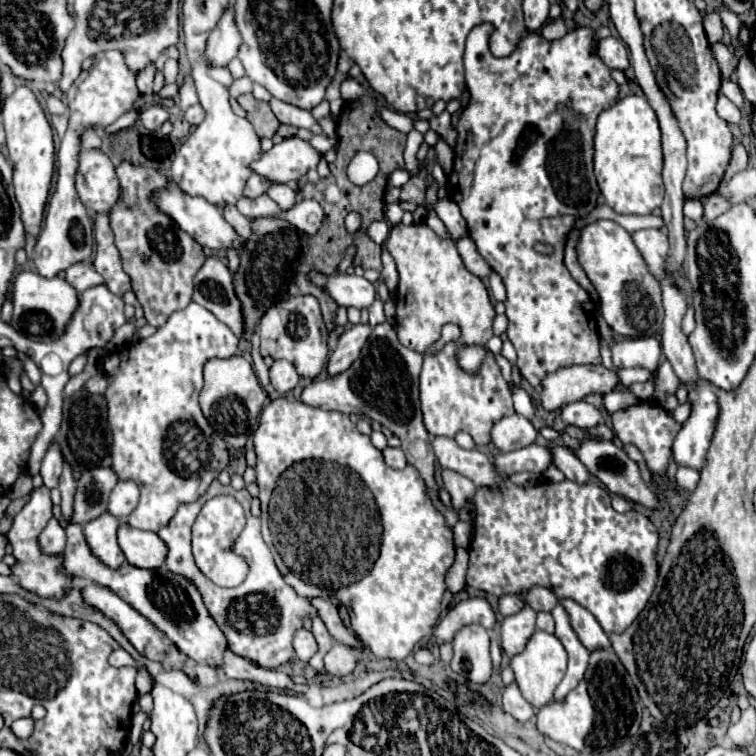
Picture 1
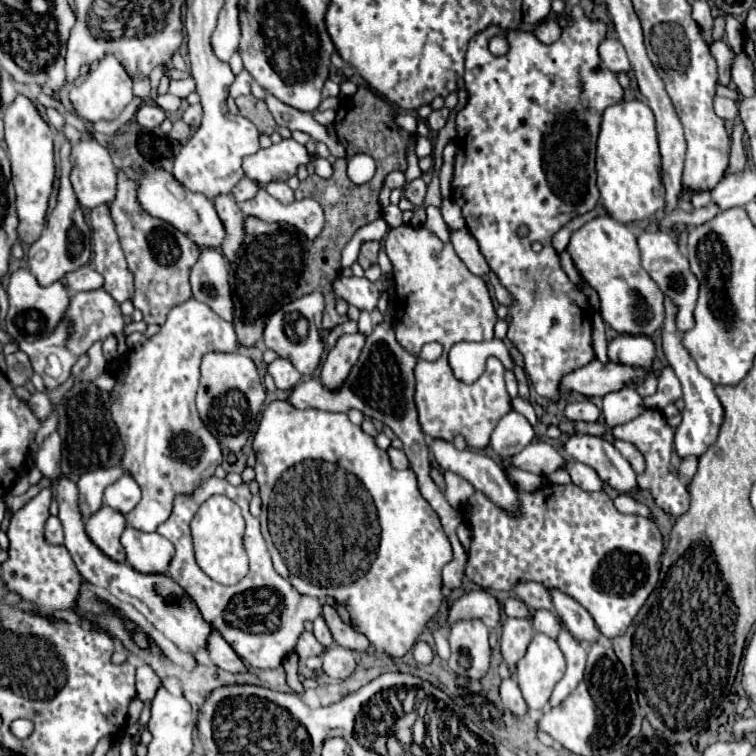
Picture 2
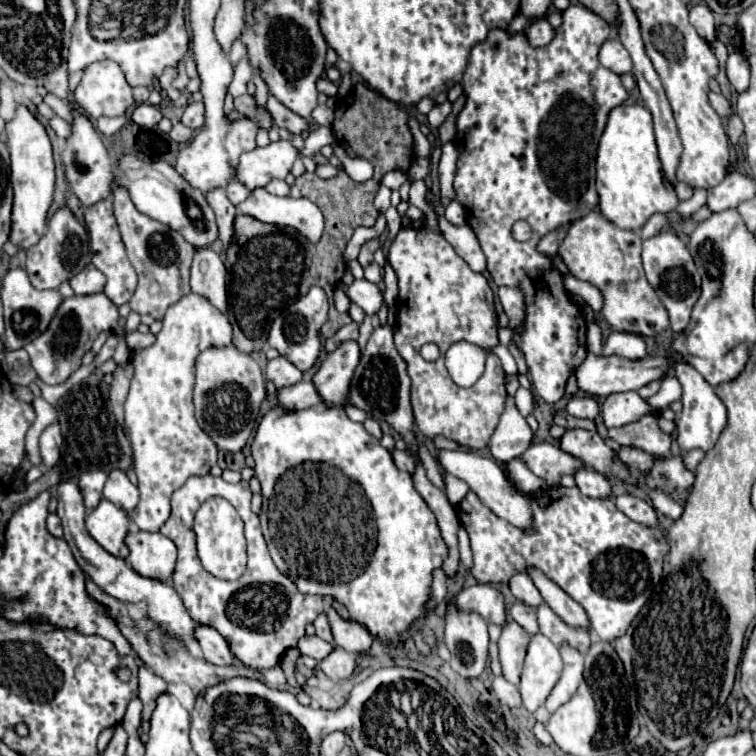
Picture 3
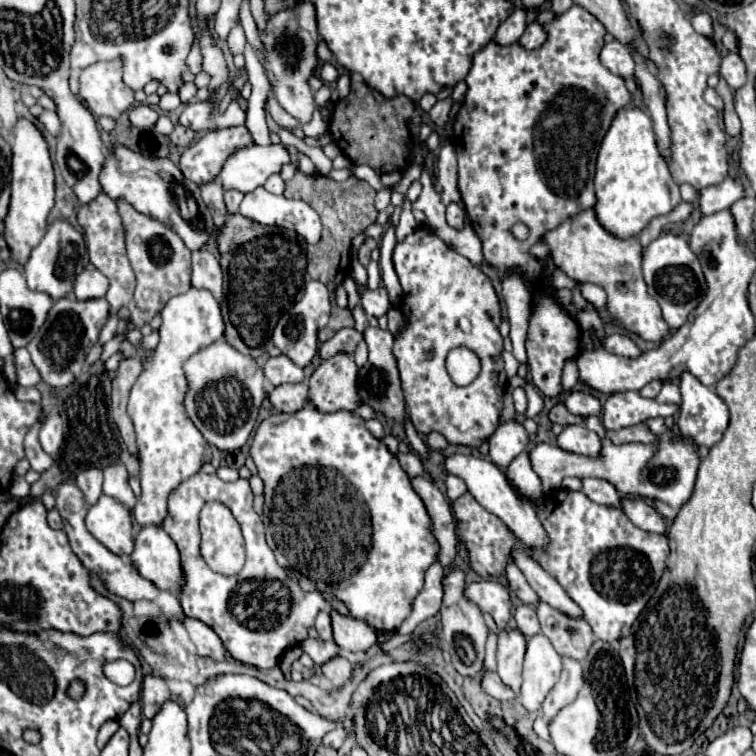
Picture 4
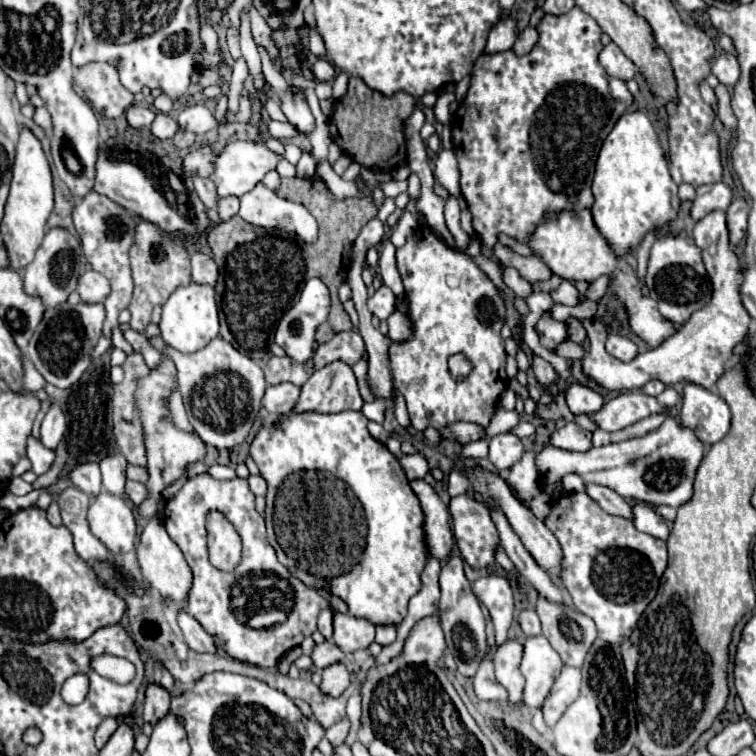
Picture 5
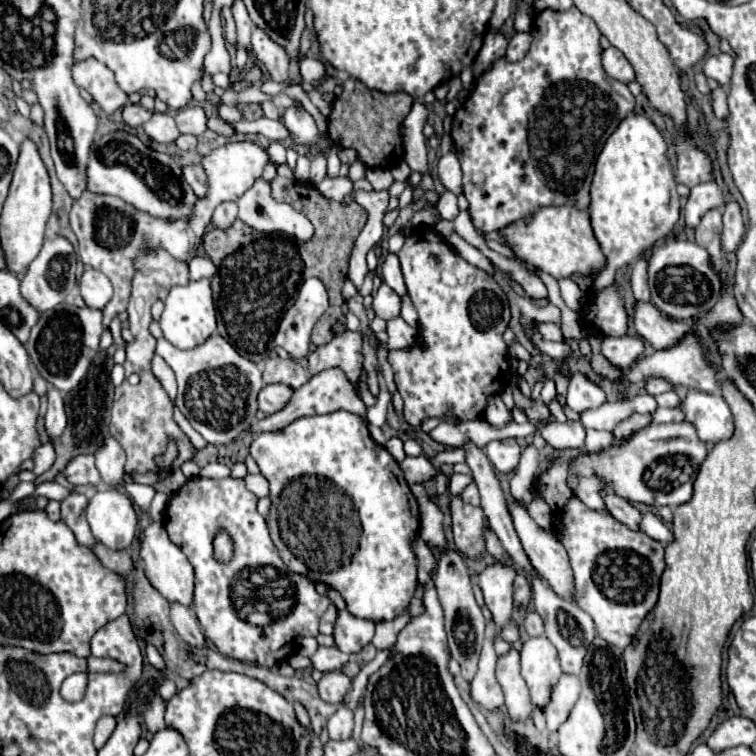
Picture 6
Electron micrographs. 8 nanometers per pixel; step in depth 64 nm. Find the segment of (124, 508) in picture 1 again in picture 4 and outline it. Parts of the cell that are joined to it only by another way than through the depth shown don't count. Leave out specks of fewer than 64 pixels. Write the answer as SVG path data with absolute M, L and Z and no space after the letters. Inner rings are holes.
M110 464L104 468L104 494L122 502L124 506L128 506L128 510L134 508L136 496L128 486L128 472L124 464Z

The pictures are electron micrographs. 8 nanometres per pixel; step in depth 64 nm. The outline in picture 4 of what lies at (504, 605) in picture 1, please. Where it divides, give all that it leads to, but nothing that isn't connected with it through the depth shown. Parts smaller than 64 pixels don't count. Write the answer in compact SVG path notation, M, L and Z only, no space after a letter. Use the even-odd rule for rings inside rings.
M522 604L522 606L518 606L518 608L516 608L514 618L516 618L518 630L520 630L526 638L530 638L530 636L534 636L534 634L538 634L538 632L540 632L538 616L536 616L536 610L534 610L532 606L524 606L524 604Z

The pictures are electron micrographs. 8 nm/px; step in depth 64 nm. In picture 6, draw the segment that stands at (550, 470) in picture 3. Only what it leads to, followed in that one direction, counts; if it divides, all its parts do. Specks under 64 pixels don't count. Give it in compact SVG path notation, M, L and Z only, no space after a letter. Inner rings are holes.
M684 420L668 424L650 424L644 430L636 432L622 446L610 446L580 456L572 462L570 468L584 476L598 474L614 494L626 498L628 502L676 508L692 498L692 484L706 454L708 448L698 438L696 426Z

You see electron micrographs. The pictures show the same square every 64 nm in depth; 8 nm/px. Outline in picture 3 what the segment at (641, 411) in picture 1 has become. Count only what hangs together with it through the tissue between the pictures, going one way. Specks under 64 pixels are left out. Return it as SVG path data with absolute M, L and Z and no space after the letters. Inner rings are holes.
M648 414L644 418L640 418L638 422L620 426L620 428L610 428L608 438L616 440L622 446L636 446L642 448L646 452L650 452L652 456L668 456L670 454L670 436L664 434L658 426L656 426L656 416ZM648 490L648 496L650 496L654 508L656 508L660 514L664 514L664 516L668 516L668 518L672 518L672 520L680 518L680 514L682 514L684 508L682 508L680 504L672 502L666 494L662 494L662 492L658 492L658 490Z

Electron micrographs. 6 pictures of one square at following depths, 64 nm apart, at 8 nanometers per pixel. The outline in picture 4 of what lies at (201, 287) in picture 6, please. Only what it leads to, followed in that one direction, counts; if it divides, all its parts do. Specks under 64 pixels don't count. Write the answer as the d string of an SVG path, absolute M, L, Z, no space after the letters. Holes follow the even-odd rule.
M190 288L166 302L162 308L162 326L158 332L160 344L154 350L154 356L144 360L144 372L138 376L128 402L128 414L136 426L142 466L142 496L136 502L132 514L142 526L162 524L164 514L168 514L166 502L170 492L180 482L196 474L200 466L212 458L210 444L204 442L202 434L196 430L196 426L192 426L182 404L186 390L182 362L224 336L220 306L212 292Z

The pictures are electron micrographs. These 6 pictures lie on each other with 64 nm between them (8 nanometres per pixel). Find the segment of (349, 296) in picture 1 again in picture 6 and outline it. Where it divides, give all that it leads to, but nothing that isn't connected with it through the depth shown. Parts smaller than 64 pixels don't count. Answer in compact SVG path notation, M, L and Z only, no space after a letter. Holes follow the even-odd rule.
M382 282L378 292L374 294L374 302L372 302L372 308L374 308L376 316L380 316L382 320L398 318L400 316L400 306L402 306L400 296L388 284Z

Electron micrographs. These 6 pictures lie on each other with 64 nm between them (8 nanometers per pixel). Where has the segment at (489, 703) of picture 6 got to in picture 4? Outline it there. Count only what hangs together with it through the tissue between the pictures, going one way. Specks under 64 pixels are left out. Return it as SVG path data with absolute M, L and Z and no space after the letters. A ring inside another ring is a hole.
M486 670L486 672L484 672L480 686L482 686L482 690L484 690L488 696L492 696L492 698L496 698L496 700L500 700L500 702L506 702L506 700L514 700L514 698L516 698L516 696L512 694L512 690L510 690L508 686L504 686L504 684L500 682L500 678L496 678L496 672L492 672L492 670Z

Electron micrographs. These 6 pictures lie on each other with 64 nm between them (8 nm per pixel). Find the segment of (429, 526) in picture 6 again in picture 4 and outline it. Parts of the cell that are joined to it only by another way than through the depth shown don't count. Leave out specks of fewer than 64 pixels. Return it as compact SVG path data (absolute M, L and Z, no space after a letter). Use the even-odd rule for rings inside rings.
M424 476L412 478L412 488L416 494L422 498L426 512L432 520L432 534L440 546L438 552L438 562L448 568L454 564L456 558L456 526L454 526L454 516L450 502L444 498L444 494L432 484L432 480Z

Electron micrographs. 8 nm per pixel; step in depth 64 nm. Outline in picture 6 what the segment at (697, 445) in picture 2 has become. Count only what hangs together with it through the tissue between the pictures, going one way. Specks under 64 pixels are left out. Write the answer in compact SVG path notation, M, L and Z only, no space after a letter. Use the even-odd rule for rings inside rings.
M688 390L682 406L686 420L698 428L702 442L722 442L734 434L732 412L722 396Z

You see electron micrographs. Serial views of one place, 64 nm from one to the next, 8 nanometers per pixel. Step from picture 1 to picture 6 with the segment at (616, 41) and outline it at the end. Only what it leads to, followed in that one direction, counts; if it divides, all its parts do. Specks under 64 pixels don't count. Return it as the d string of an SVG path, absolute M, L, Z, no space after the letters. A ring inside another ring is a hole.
M610 46L608 50L604 50L602 64L604 64L604 70L610 78L620 80L624 84L630 84L634 80L634 68L618 48Z

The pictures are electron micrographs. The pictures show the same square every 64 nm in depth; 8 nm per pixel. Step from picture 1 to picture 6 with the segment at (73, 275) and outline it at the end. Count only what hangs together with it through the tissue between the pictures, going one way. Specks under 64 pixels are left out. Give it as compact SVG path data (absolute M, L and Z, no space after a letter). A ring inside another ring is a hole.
M86 268L82 278L80 278L80 296L84 298L88 308L96 308L96 310L104 310L104 306L110 302L114 290L110 280L92 268Z

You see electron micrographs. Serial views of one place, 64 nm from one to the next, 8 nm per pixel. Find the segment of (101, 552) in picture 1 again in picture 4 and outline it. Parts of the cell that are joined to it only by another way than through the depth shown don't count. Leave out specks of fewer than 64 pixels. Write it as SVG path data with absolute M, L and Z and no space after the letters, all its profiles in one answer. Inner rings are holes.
M102 494L86 516L90 534L114 554L130 554L134 548L132 514L118 500Z

